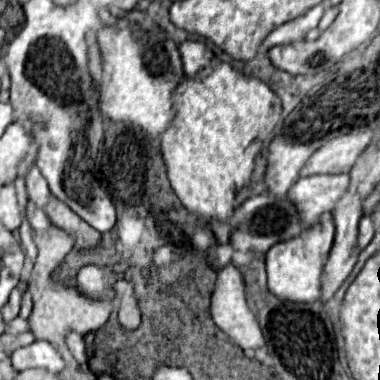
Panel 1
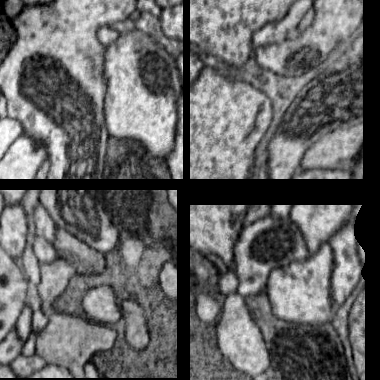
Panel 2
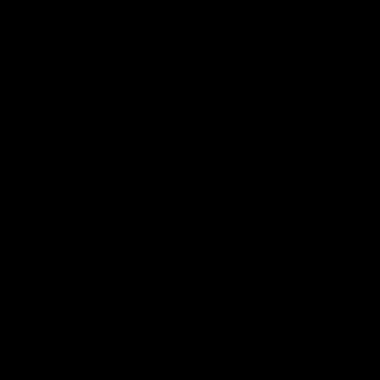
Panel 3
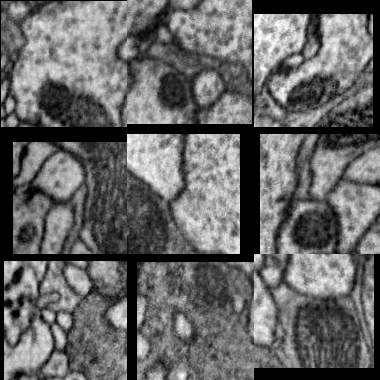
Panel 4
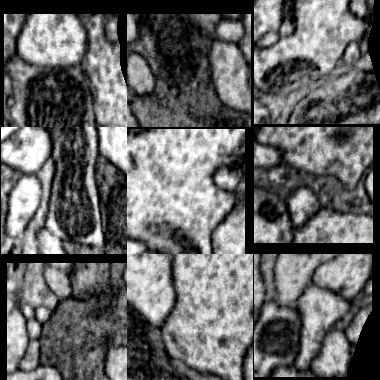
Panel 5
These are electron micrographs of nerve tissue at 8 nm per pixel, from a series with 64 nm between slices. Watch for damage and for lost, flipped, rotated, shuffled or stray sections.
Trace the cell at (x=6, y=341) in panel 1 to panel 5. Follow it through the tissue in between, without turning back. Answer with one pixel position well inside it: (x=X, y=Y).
(x=32, y=362)

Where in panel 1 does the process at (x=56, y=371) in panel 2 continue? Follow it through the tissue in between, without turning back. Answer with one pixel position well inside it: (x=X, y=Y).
(x=41, y=355)

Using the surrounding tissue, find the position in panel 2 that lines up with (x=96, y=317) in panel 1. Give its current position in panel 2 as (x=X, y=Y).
(x=104, y=338)

